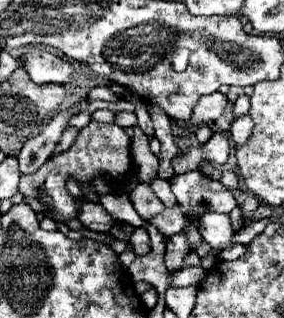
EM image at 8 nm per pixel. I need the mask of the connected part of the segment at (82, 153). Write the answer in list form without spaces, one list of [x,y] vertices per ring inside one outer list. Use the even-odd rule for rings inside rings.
[[[90,121],[84,129],[80,129],[76,141],[72,143],[72,147],[56,157],[52,157],[50,161],[46,161],[42,165],[42,169],[38,169],[36,173],[32,175],[22,175],[20,177],[20,193],[24,197],[30,197],[30,199],[36,199],[36,189],[40,189],[44,195],[52,197],[52,217],[56,221],[66,221],[66,219],[72,219],[76,217],[82,201],[94,201],[98,203],[98,193],[92,191],[90,183],[94,177],[98,175],[104,175],[104,177],[110,177],[114,181],[120,181],[122,175],[126,175],[128,171],[132,169],[132,159],[130,159],[130,137],[126,135],[126,131],[116,125],[116,123],[98,123],[98,121]],[[68,177],[74,177],[86,197],[84,199],[74,199],[68,191],[66,191],[66,179]]]

